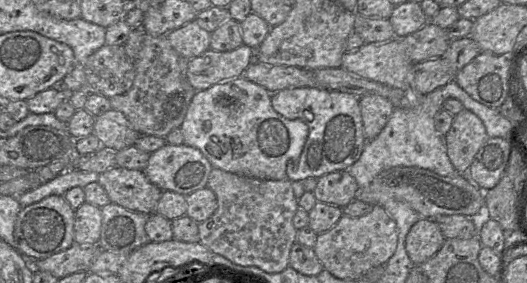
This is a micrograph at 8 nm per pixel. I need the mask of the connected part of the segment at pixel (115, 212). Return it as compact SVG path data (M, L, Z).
M112 202L101 207L101 214L101 232L97 242L101 250L131 253L149 241L145 231L148 215Z

